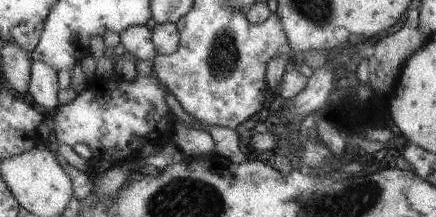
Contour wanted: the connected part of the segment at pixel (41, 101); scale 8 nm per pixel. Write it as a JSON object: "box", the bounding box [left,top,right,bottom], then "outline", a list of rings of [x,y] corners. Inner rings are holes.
{"box":[27,60,58,113],"outline":[[[32,60],[27,92],[31,95],[34,105],[44,107],[47,113],[52,112],[58,106],[58,89],[56,71],[46,63]]]}

